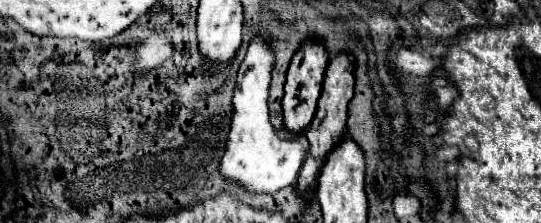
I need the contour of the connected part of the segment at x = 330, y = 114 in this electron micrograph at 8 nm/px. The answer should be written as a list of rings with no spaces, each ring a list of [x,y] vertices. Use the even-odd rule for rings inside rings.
[[[341,52],[337,56],[331,58],[327,70],[325,70],[325,78],[323,78],[323,88],[321,88],[321,98],[317,102],[317,112],[315,118],[309,124],[307,130],[307,140],[311,144],[309,148],[309,156],[307,162],[303,164],[301,172],[299,172],[299,192],[309,198],[309,190],[311,186],[315,186],[315,180],[319,176],[319,166],[323,166],[323,160],[327,156],[327,150],[333,150],[339,140],[345,134],[345,120],[347,120],[347,104],[353,98],[353,86],[355,86],[355,58],[347,52]]]

